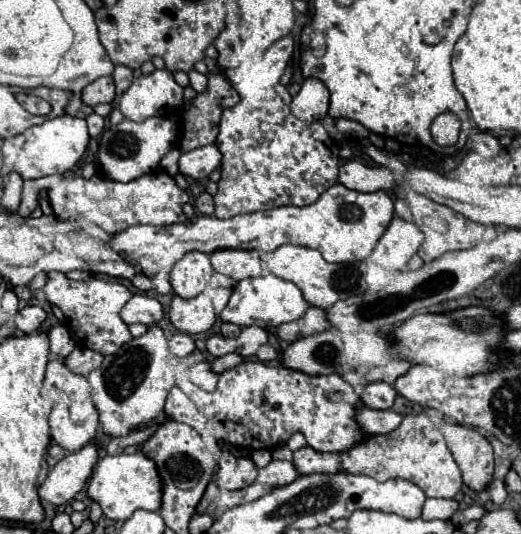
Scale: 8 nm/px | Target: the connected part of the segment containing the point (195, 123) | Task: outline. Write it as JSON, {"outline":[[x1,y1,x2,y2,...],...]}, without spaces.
{"outline":[[207,74,207,78,207,90,195,96,191,108,185,112,183,118,183,152,213,144,217,138,221,112,239,102,239,94,233,90,233,86,223,74]]}

